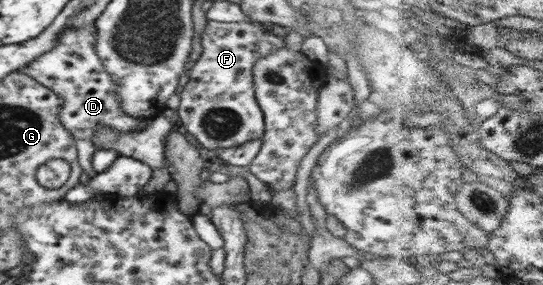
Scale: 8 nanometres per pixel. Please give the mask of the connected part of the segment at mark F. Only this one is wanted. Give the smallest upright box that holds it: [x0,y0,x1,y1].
[176,21,286,149]

